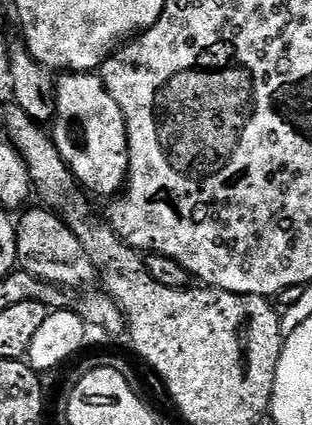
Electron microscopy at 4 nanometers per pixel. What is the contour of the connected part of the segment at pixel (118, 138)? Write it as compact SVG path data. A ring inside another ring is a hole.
M95 72L64 73L55 83L55 95L57 112L53 137L65 164L71 169L71 175L84 191L92 195L118 195L127 185L129 148L127 121L123 118L117 100L113 100L102 77Z

